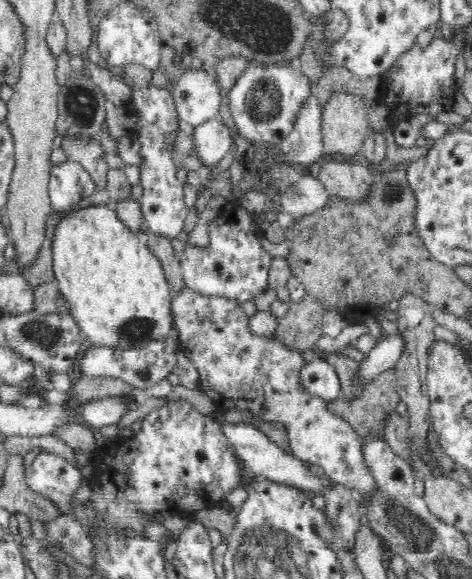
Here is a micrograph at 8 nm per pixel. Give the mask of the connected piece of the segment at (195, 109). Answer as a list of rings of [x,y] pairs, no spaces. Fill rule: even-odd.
[[[190,70],[183,72],[170,85],[181,121],[194,128],[206,121],[218,118],[221,89],[209,71]]]

